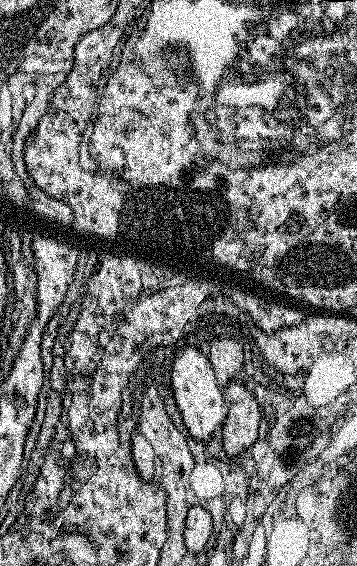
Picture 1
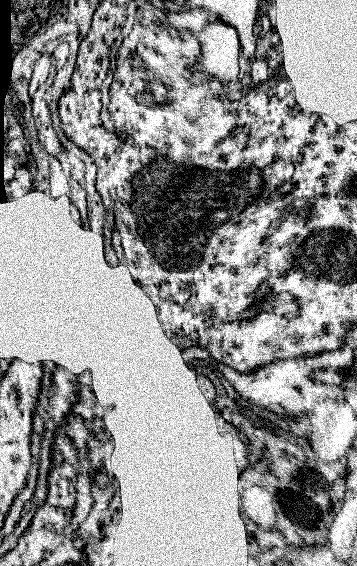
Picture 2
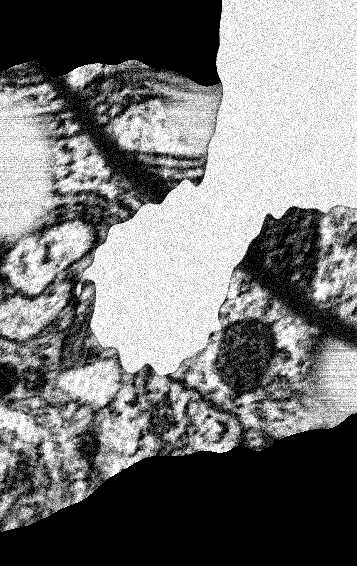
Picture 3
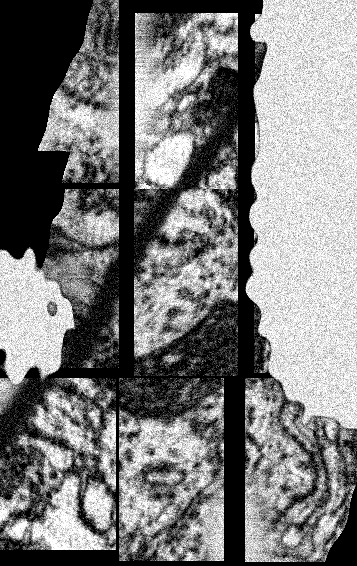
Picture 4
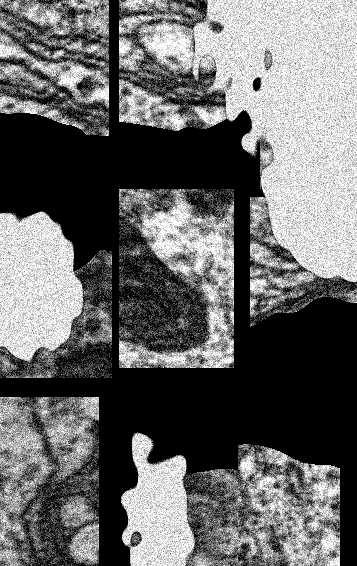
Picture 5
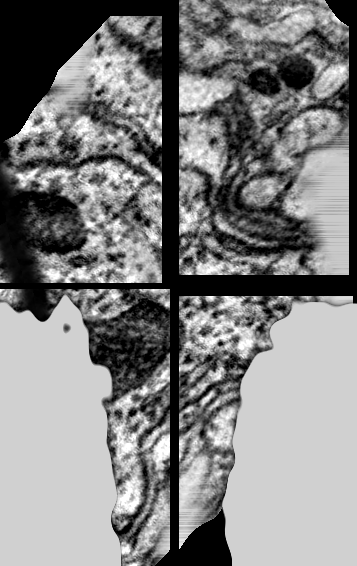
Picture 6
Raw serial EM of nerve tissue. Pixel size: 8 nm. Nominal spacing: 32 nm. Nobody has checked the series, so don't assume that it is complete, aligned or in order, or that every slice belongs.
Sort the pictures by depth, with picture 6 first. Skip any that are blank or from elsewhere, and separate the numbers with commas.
6, 3, 2, 4, 5, 1

